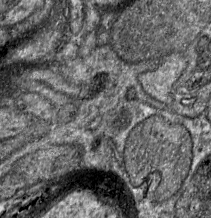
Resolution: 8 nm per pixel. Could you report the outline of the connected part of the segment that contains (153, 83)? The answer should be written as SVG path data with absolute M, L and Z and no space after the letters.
M182 52L169 53L159 58L159 61L153 71L141 74L139 80L148 94L172 110L175 83L186 61Z

